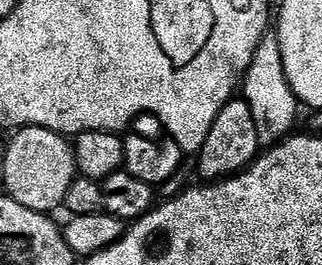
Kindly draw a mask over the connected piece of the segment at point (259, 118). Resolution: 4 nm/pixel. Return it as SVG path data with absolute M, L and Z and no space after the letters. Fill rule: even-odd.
M265 35L258 50L250 62L248 72L242 81L242 99L250 106L254 114L254 126L258 130L261 145L279 144L281 140L293 135L296 115L302 111L302 105L296 99L294 90L286 78L286 66L282 62L282 46L275 35Z

